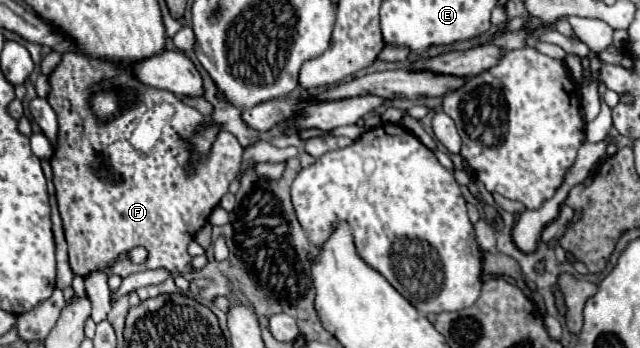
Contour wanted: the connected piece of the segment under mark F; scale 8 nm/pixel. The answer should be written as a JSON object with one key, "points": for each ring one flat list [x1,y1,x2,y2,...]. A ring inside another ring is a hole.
{"points":[[63,53,61,63,49,75,49,85,51,85,51,91,47,95,47,101,53,107,53,111,57,113,57,123,59,123,57,145,55,145,55,151,53,151,53,157,49,163,53,169,55,197,57,197,57,207,59,207,59,215,63,221,63,233,65,233,65,241,67,241,71,271,83,279,95,271,105,271,109,277,111,275,127,277,131,273,149,271,149,269,165,269,171,275,183,275,183,273,197,271,191,265,191,255,187,251,187,245,193,241,197,231,207,223,211,211,219,205,221,197,227,193,231,179,235,179,239,165,241,165,241,155,243,155,243,147,239,145,239,141,229,131,221,131,207,161,197,165,195,173,189,173,187,171,187,159,189,159,187,141,189,141,191,133,205,121,205,117,201,113,197,113,195,109,183,105,173,93,163,91,163,89,145,87,145,85,137,83,135,79,131,79,129,75,115,71,111,65,87,59,81,53],[105,85,121,85,123,89,135,89,135,95,123,93,123,101,127,103,125,111,117,119,113,119,105,125,99,125,97,119,93,117,93,113,89,111,87,95,93,89,105,87],[165,101,175,107,173,123,169,123,169,129,167,129,169,139,163,135,149,151,149,157,141,159,137,155,137,151,131,147,129,137,135,131,141,117,145,115,145,111,149,109,147,105,165,103],[137,245,143,245,149,251,149,259,143,265,133,265,131,261,119,259,119,255,123,255,125,251,129,251]]}

